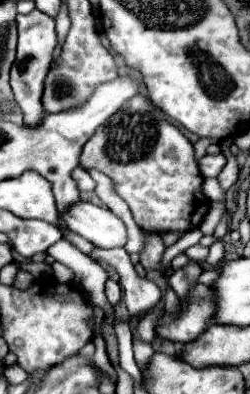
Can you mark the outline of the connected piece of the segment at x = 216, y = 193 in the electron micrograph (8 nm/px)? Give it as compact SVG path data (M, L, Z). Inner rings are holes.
M203 179L203 193L209 201L215 201L215 199L225 199L225 191L219 187L219 181L217 179Z

